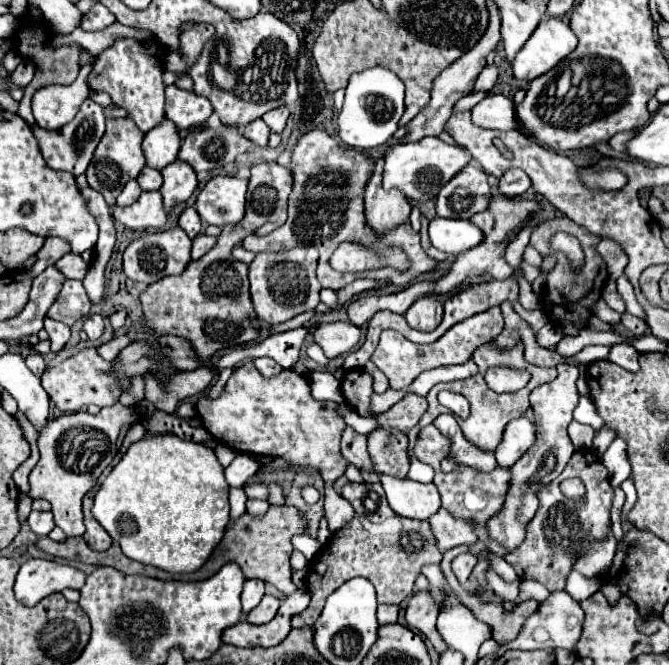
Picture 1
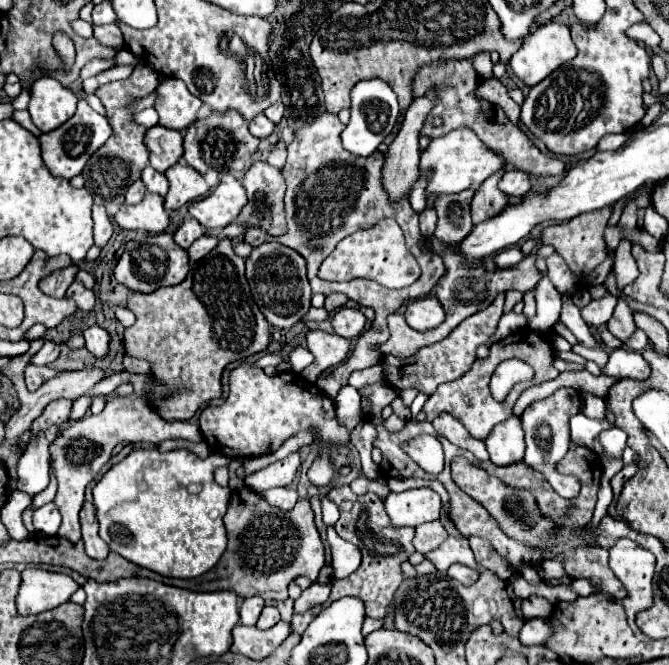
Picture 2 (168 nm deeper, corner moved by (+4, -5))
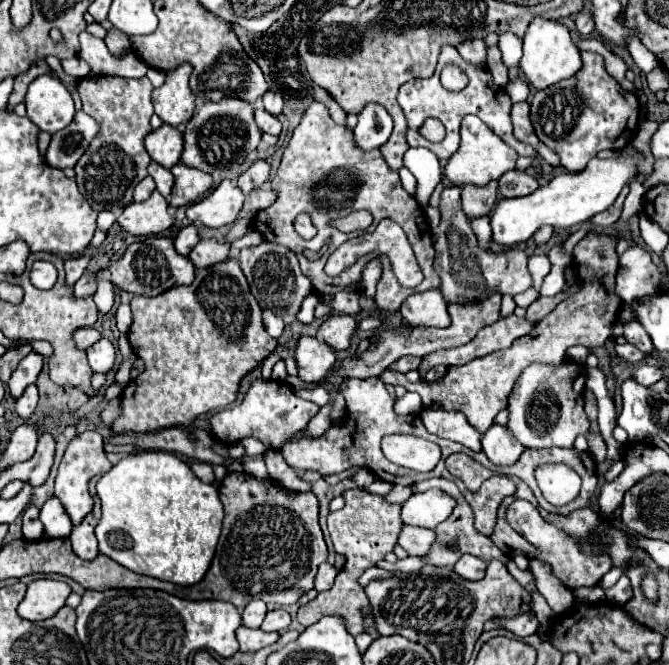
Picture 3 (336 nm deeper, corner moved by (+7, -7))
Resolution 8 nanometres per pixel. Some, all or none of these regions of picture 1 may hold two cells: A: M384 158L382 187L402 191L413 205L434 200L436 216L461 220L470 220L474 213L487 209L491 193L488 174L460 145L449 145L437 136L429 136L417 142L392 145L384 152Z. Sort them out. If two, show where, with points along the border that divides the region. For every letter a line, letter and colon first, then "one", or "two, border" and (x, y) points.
A: two, border (472, 162), (462, 168), (440, 189), (435, 200)

